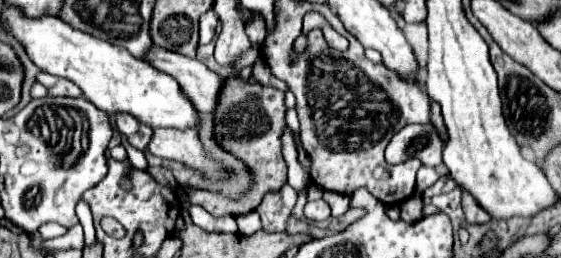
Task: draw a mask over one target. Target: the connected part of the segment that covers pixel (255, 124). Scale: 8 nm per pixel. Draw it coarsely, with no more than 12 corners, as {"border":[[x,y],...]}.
{"border":[[242,53],[214,113],[216,143],[242,161],[240,197],[178,187],[212,217],[254,211],[286,185],[284,93],[242,81]]}

